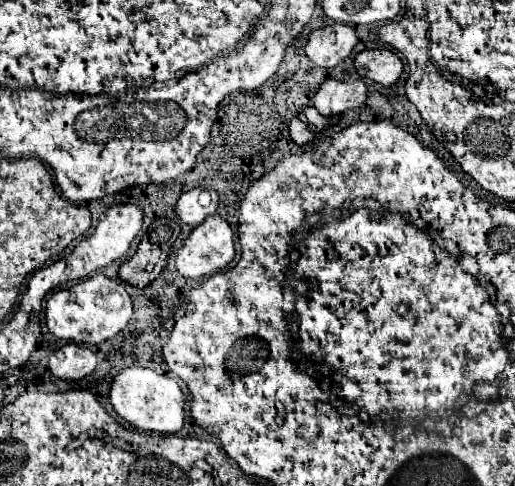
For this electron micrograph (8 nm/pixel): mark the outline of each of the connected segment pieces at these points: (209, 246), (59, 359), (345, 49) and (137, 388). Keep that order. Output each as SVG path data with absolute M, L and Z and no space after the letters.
M218 215L208 217L202 225L196 225L192 233L188 235L186 241L182 241L182 247L176 251L176 267L180 275L190 277L190 279L200 279L208 277L216 271L222 271L230 265L234 259L234 239L232 239L232 229L230 223Z
M66 343L50 355L48 365L54 377L78 381L88 377L96 369L96 355L84 345Z
M332 23L322 29L316 29L308 35L308 43L304 47L310 61L314 61L322 69L332 69L340 65L358 43L358 37L352 27L344 23Z
M130 367L130 369L120 371L110 383L110 403L114 411L138 431L168 435L168 433L180 431L184 425L186 397L180 385L174 379L160 375L152 369Z

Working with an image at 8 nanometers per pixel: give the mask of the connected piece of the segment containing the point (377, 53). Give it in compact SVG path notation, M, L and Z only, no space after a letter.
M364 49L354 57L356 73L362 79L372 79L384 87L390 87L398 81L404 65L388 49Z

